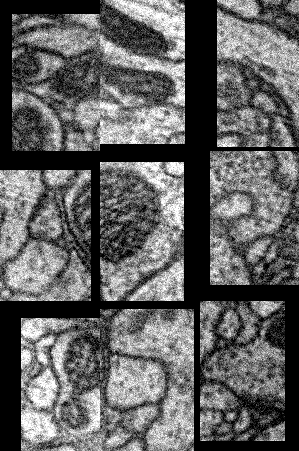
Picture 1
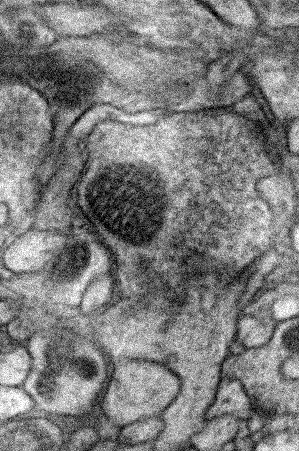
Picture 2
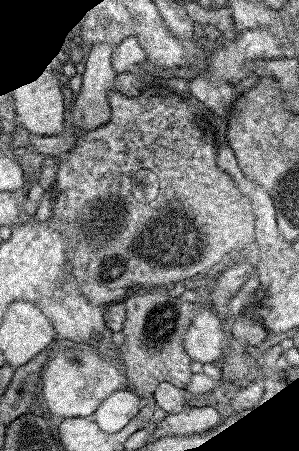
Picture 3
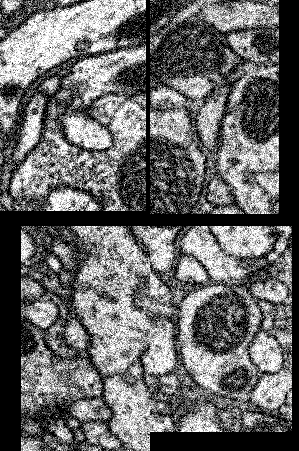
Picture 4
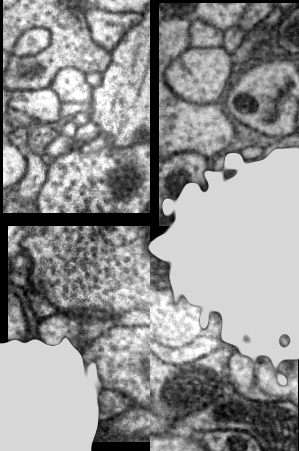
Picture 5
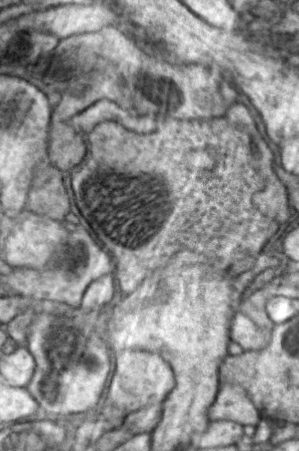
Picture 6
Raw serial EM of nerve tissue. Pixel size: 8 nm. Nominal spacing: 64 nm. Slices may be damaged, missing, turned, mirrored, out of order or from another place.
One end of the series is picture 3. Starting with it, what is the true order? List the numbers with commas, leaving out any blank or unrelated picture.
3, 5, 2, 6, 1, 4

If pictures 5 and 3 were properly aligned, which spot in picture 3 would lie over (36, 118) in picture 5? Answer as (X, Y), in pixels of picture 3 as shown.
(13, 163)

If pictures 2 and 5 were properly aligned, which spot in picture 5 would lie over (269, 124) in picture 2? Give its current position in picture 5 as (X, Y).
(24, 289)

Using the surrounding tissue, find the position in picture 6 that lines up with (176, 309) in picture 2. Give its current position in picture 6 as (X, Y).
(165, 298)

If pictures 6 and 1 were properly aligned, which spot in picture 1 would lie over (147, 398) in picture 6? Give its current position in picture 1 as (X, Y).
(141, 405)

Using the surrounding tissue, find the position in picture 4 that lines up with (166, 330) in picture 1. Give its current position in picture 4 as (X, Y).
(148, 321)

